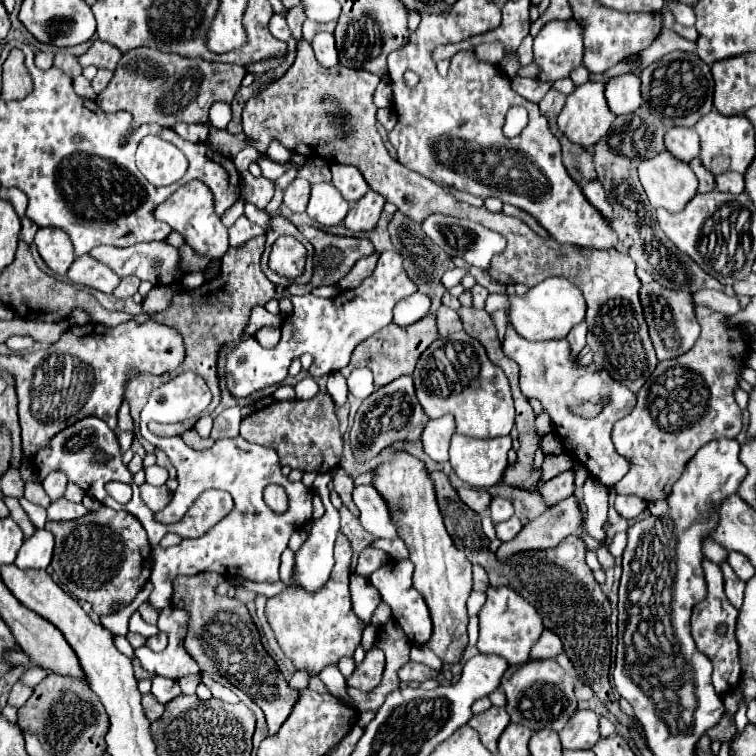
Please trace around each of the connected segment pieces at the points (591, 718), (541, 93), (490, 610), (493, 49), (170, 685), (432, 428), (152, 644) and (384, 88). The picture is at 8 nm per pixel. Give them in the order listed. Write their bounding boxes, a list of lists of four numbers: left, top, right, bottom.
[[559,710,599,750],[511,76,553,102],[477,586,545,666],[475,40,505,64],[151,676,182,704],[421,414,455,462],[145,632,167,652],[373,79,393,108]]

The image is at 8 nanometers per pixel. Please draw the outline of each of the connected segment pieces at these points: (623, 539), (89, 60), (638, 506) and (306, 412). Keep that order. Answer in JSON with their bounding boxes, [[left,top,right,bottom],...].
[[608,531,627,558],[79,38,121,70],[615,494,647,519],[241,394,343,472]]

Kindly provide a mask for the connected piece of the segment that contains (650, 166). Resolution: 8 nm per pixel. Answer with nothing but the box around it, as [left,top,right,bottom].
[639,150,697,212]

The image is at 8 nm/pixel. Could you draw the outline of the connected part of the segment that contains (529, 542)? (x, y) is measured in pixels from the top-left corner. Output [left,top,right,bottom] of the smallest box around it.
[498,494,583,560]

